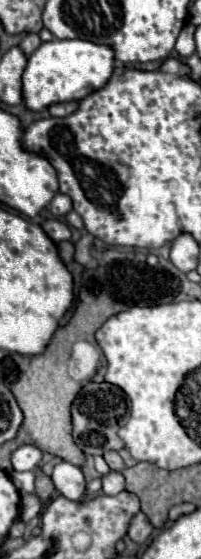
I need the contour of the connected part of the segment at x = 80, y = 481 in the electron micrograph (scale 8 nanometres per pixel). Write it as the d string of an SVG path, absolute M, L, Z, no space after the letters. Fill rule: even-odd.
M62 461L54 467L52 481L56 485L56 491L72 501L78 501L86 491L86 481L84 481L82 469L72 463L66 463L66 461Z

